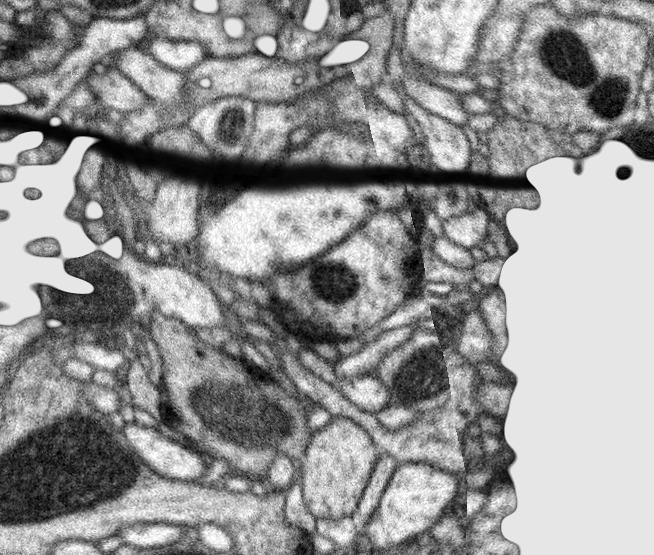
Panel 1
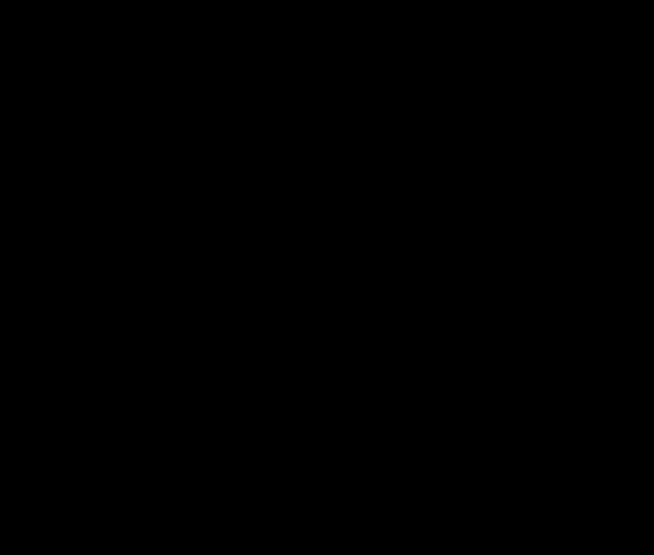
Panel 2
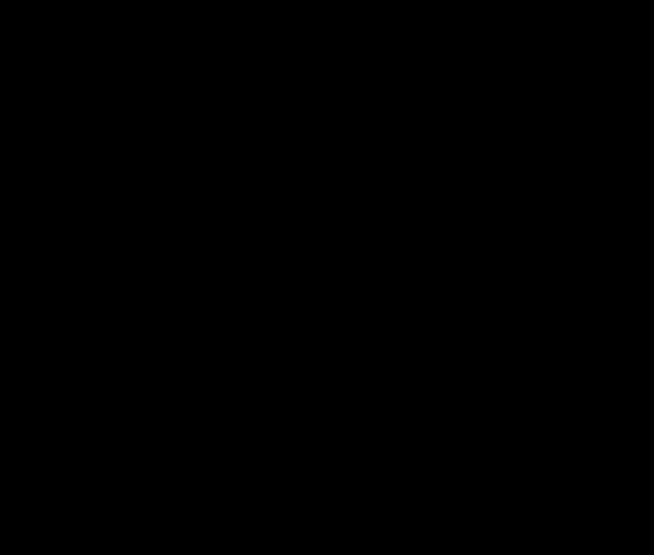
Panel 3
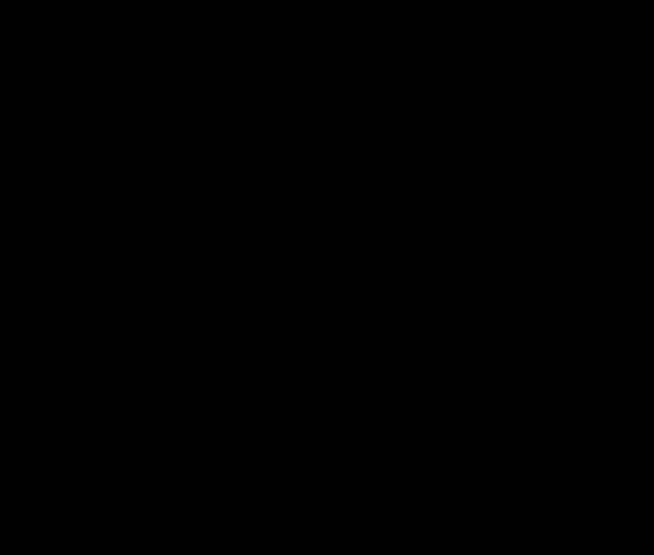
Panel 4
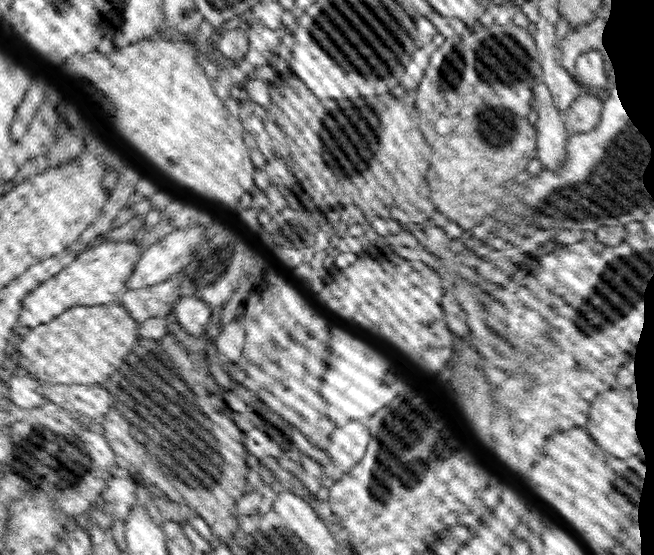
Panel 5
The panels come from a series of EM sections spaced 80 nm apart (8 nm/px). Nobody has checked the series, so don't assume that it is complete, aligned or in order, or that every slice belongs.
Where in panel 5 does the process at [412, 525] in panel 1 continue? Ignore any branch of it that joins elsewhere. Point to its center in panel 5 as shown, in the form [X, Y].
[94, 276]

